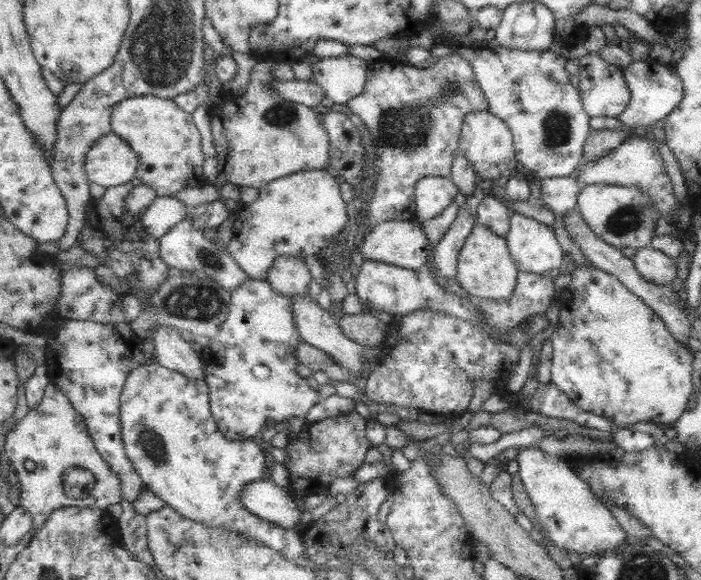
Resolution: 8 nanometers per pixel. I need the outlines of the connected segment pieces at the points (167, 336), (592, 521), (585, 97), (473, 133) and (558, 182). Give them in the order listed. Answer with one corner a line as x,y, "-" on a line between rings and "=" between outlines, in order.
159,322
154,329
156,330
154,353
163,366
182,372
188,378
206,379
206,374
204,375
206,363
203,353
196,352
192,343
182,336
180,330
164,325
164,323
159,324
=
522,448
516,460
524,488
536,507
536,522
552,545
588,557
595,556
600,550
613,550
627,540
627,534
610,510
595,498
590,485
578,476
565,458
540,449
=
589,53
581,58
572,59
572,64
574,64
574,76
580,78
578,88
584,110
591,117
616,117
624,112
630,102
633,88
627,84
620,68
606,62
597,53
=
478,110
464,116
461,126
460,149
470,162
476,174
482,178
493,180
510,177
519,172
520,165
515,157
513,145
513,133
509,125
497,115
490,114
490,111
=
573,176
543,178
540,182
540,196
557,218
561,218
577,206
578,193
582,185

